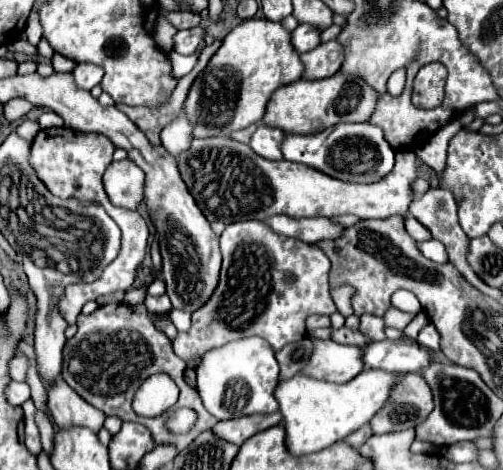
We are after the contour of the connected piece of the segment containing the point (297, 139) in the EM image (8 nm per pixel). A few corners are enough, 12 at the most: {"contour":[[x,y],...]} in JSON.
{"contour":[[371,123],[285,133],[283,159],[349,183],[379,181],[395,151]]}

